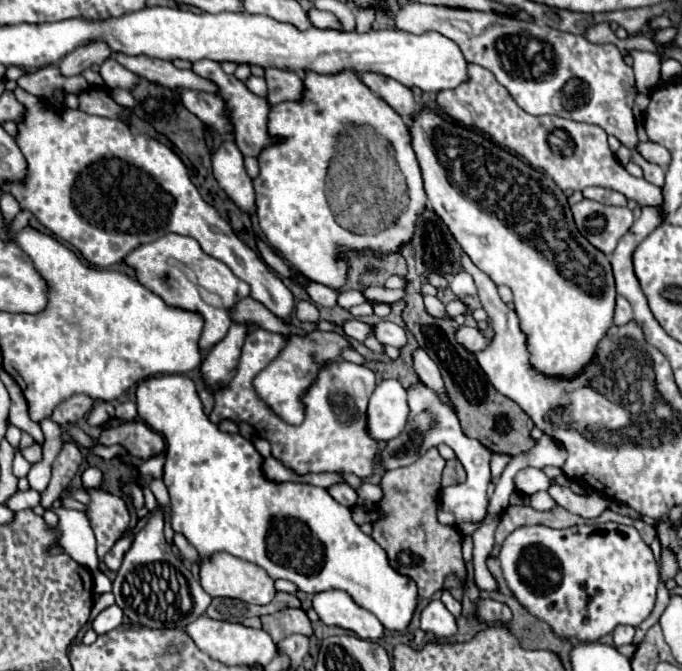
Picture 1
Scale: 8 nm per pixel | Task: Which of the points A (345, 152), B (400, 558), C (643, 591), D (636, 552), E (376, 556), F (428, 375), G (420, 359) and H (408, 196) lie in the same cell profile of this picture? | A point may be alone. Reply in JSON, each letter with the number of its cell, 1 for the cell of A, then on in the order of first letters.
{"A":1,"B":2,"C":3,"D":3,"E":4,"F":5,"G":5,"H":1}

